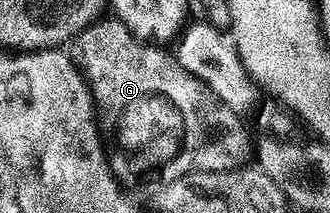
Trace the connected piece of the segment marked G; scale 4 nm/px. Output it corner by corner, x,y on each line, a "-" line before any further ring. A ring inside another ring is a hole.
103,16
98,21
92,23
88,28
84,28
73,39
72,61
80,71
80,74
86,80
89,87
90,97
93,99
93,109
96,111
96,127
102,139
102,145
106,153
106,161
109,163
110,171
118,179
123,187
146,186
149,182
163,182
169,184
178,178
183,178
186,174
191,174
197,170
207,170
208,172
224,172
225,170
237,170
245,167
246,162
252,158
252,142
250,146
250,134
246,131
247,124
236,112
228,108
228,104
222,103
215,96
212,88
205,85
192,72
186,71
179,64
177,57
173,53
165,54
163,47
158,44
143,42
122,23
117,16

